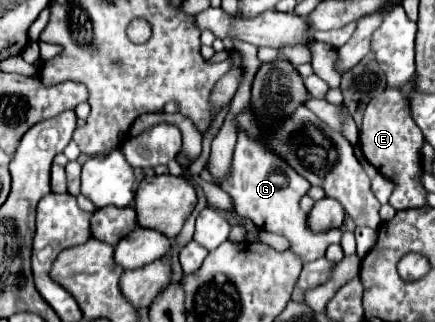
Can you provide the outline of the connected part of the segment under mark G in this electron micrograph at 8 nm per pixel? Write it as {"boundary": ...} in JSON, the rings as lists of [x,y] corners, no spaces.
{"boundary":[[[239,132],[239,140],[233,154],[231,176],[223,180],[221,188],[231,196],[233,210],[257,224],[257,228],[281,234],[289,240],[289,250],[295,252],[303,264],[325,256],[329,244],[341,240],[341,230],[329,230],[323,234],[313,234],[307,228],[307,214],[299,210],[299,200],[307,194],[311,184],[303,176],[299,176],[289,164],[283,164],[275,152],[265,148],[261,142],[251,140],[247,132]]]}

